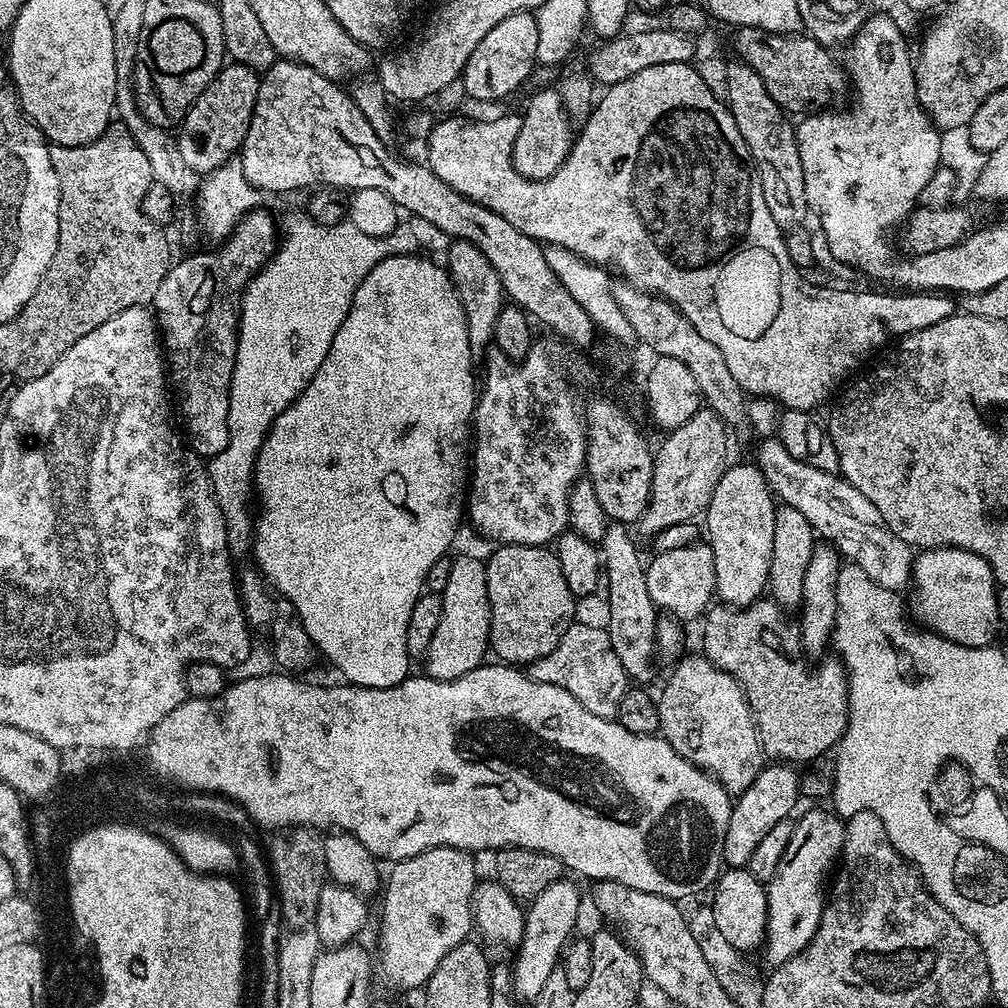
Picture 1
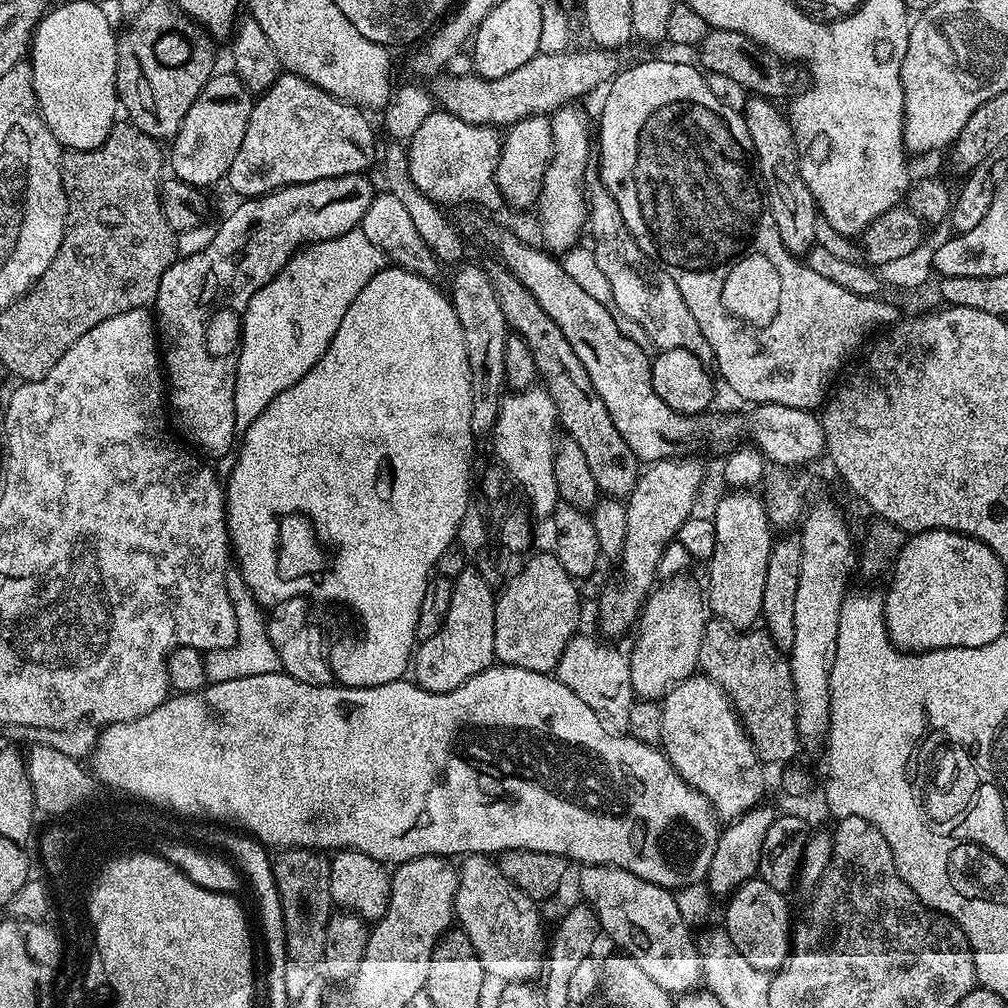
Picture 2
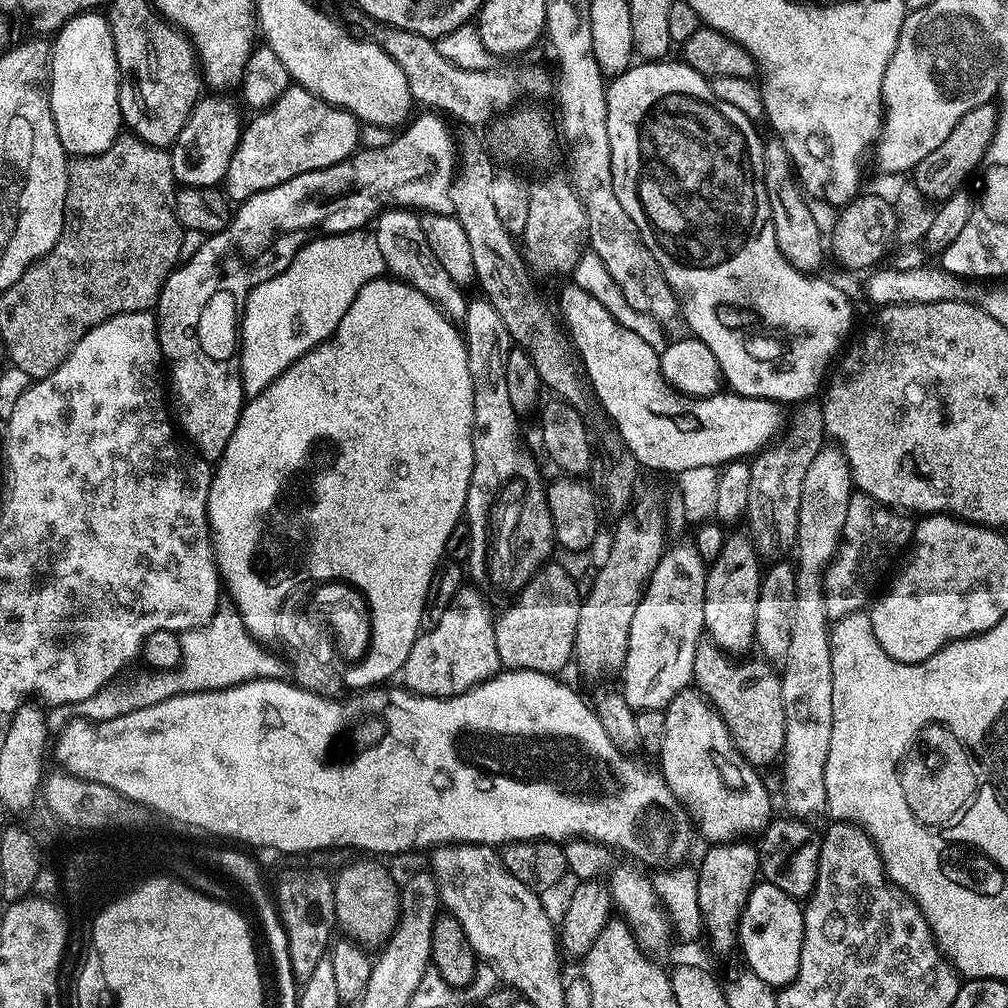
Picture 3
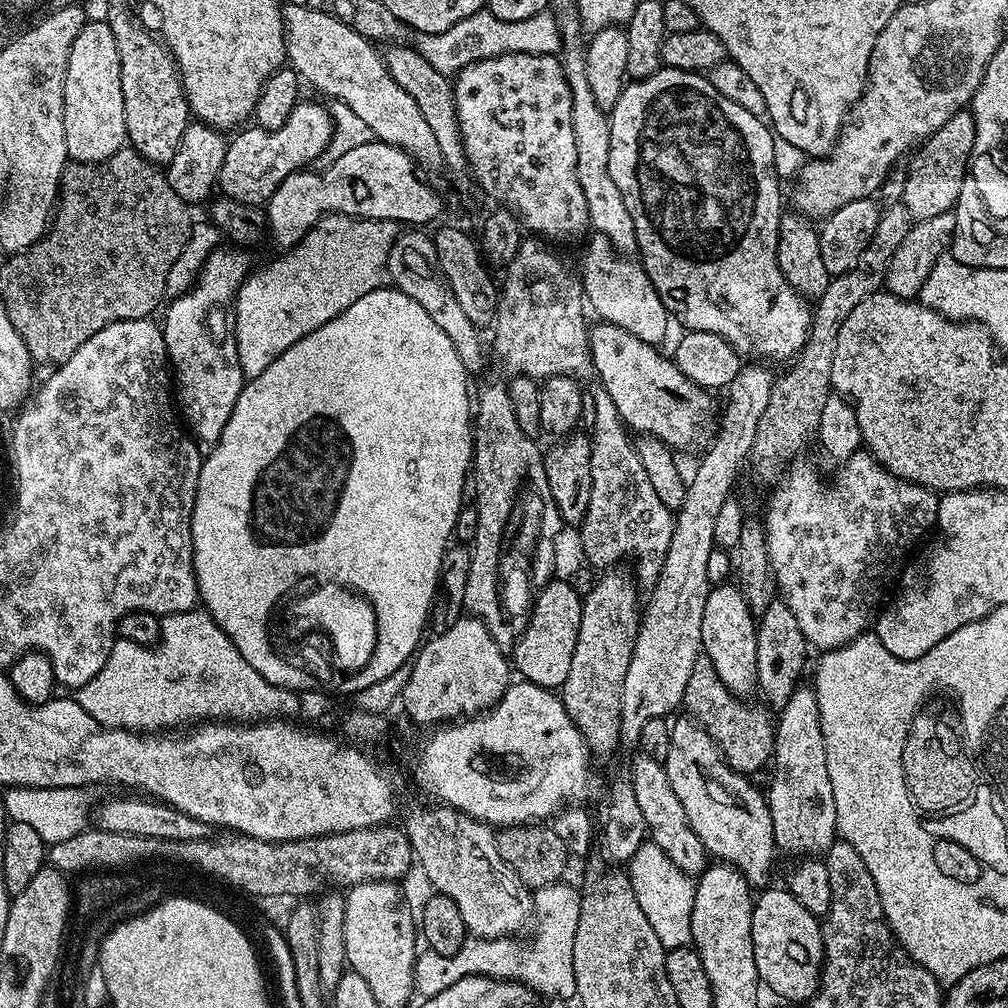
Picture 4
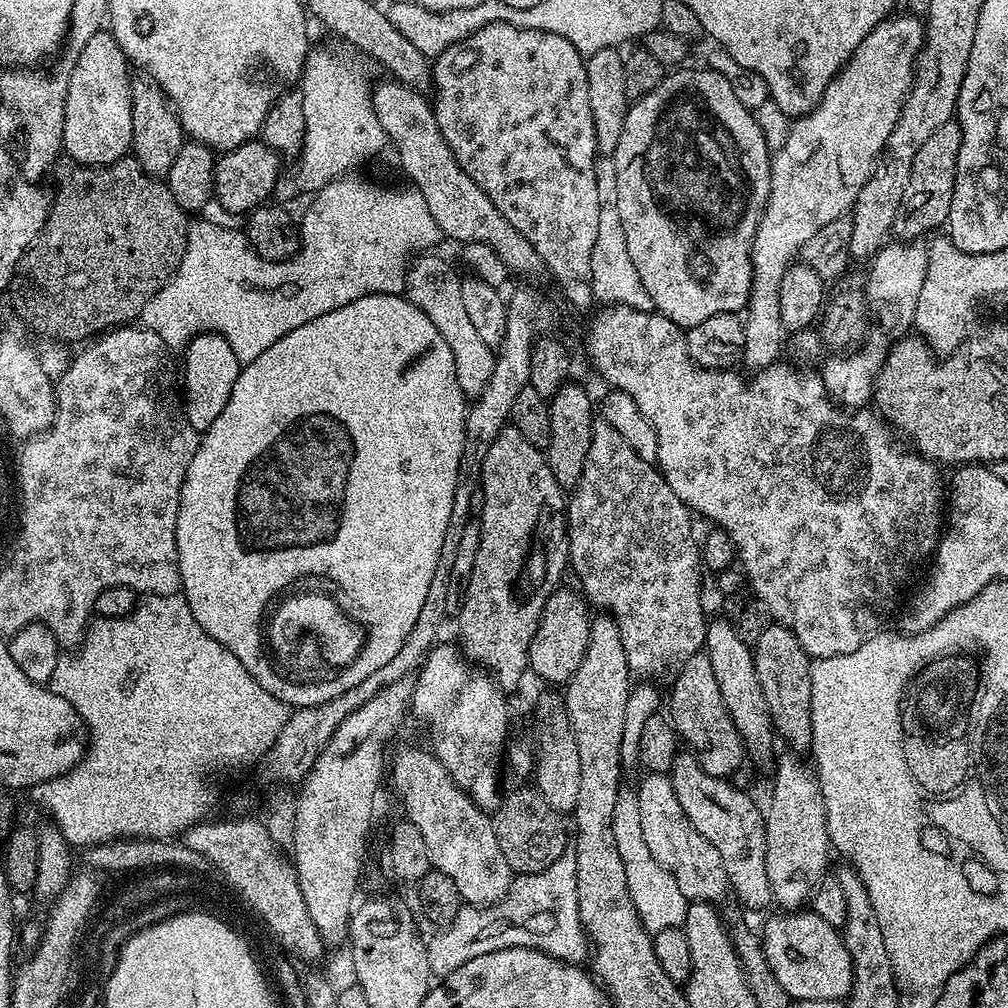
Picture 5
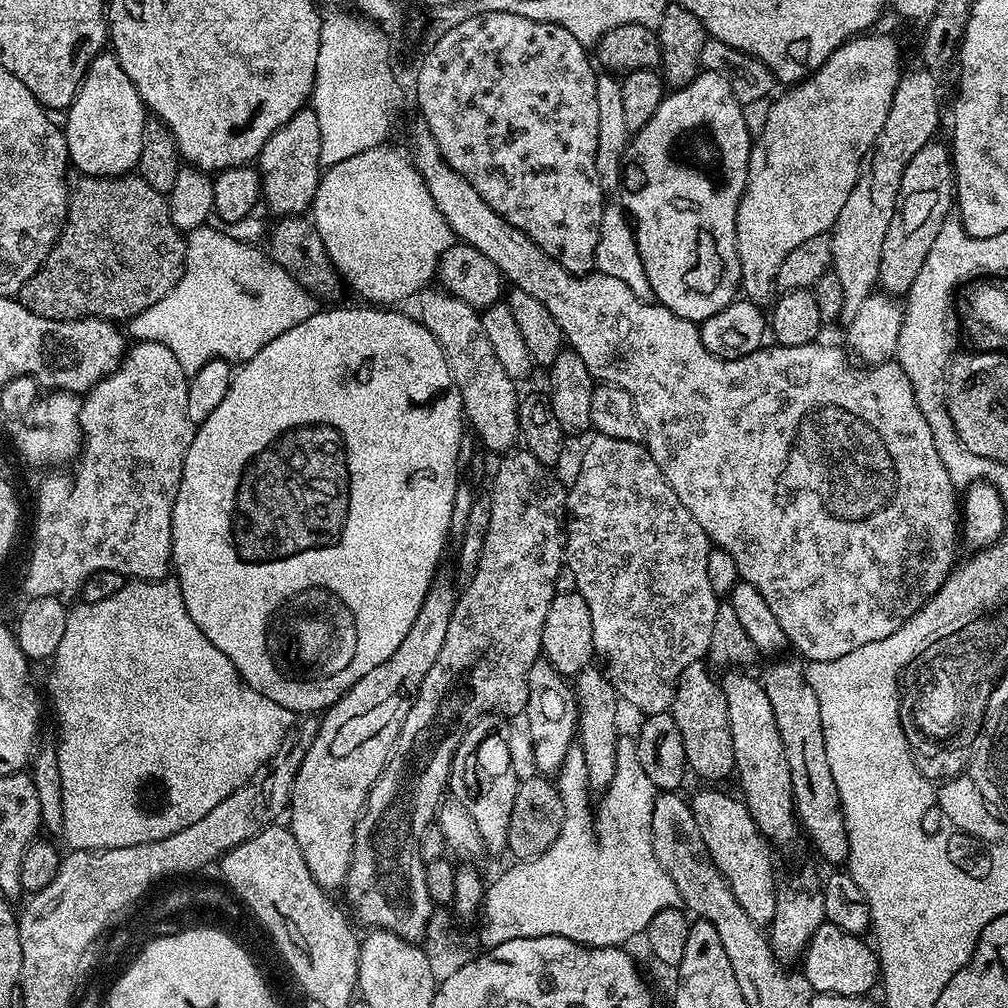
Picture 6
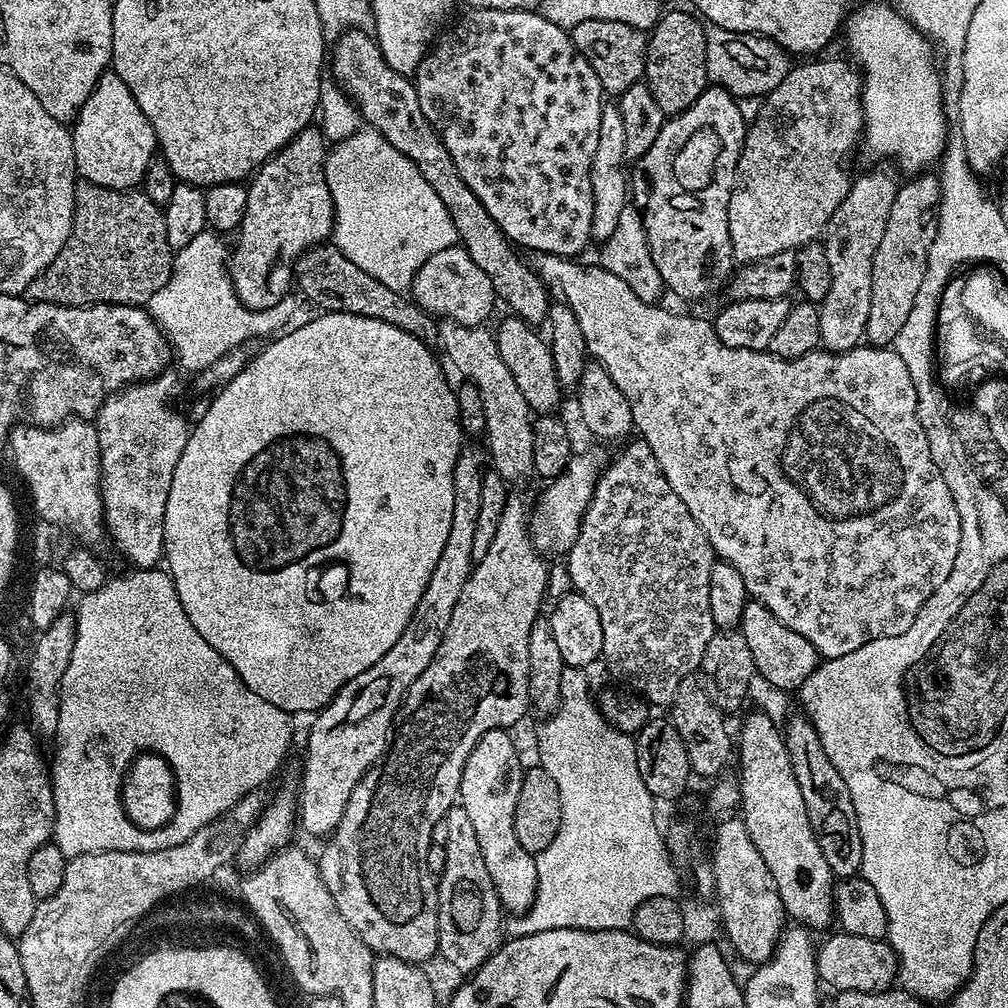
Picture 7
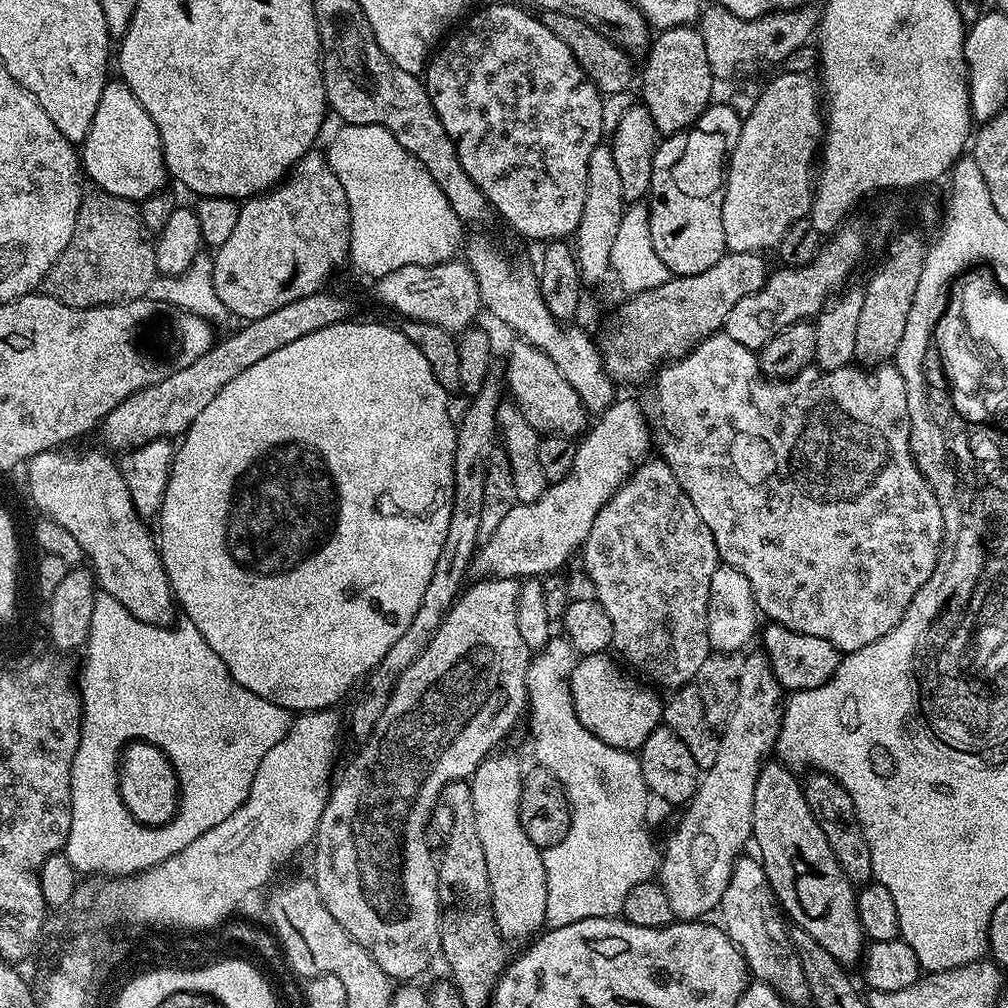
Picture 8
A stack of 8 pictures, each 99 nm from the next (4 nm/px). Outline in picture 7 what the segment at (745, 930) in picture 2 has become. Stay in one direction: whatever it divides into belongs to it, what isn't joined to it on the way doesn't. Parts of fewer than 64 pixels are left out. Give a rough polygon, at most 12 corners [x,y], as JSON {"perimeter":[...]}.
{"perimeter":[[837,931],[816,954],[836,992],[887,992],[900,959],[887,939]]}

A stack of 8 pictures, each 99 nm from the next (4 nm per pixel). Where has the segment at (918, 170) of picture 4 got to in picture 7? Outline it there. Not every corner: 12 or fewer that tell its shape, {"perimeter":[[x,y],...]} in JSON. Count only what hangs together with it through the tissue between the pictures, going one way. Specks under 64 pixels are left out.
{"perimeter":[[940,177],[896,189],[872,267],[867,343],[914,306],[940,213]]}

